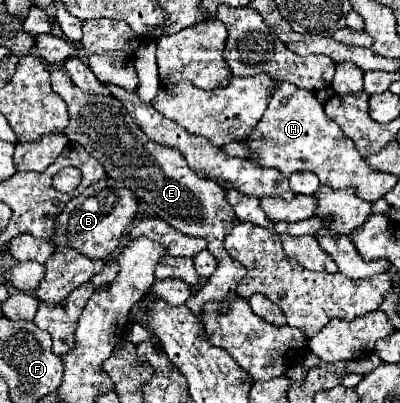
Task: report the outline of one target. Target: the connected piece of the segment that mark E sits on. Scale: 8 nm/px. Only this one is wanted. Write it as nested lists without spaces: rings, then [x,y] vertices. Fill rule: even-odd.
[[[63,70],[51,72],[51,86],[67,102],[69,124],[65,128],[65,136],[71,142],[81,144],[89,154],[93,154],[93,158],[103,164],[109,178],[113,178],[115,182],[123,182],[169,226],[181,230],[187,236],[207,240],[207,250],[215,256],[217,270],[213,278],[209,278],[207,284],[185,302],[185,306],[203,324],[203,306],[207,302],[227,306],[233,298],[239,296],[235,288],[247,274],[247,270],[225,250],[223,240],[239,222],[233,206],[225,198],[225,190],[217,182],[193,174],[181,152],[151,142],[117,98],[83,92]]]

